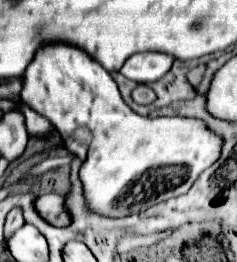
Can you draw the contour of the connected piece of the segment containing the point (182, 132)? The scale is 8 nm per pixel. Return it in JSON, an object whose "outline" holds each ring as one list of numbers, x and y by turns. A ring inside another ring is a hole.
{"outline":[[50,44,38,50,36,58,24,72,24,88,20,96,28,106,36,108,36,112,52,120,64,146,82,160,80,182,84,190,84,202,86,208,94,214,102,214,108,218,124,218,172,196,180,196,190,190,196,176,200,176,200,172,204,172,204,168,208,168,212,160,216,160,216,156,220,154,220,136,210,132,202,124,202,120,144,118,132,112,116,90,116,82,112,80,112,76,104,68,100,68,100,64,92,60,84,50,68,44],[80,124,86,124,94,134,88,147,70,140,70,132]]}

